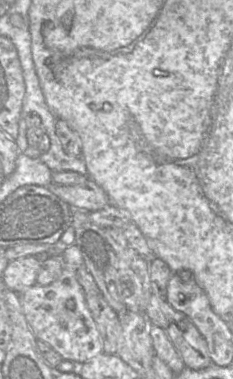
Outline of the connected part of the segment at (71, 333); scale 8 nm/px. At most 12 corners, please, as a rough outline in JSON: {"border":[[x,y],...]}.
{"border":[[77,245],[61,276],[18,293],[36,339],[63,360],[103,353],[77,272]]}

